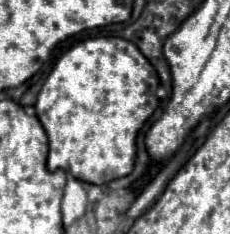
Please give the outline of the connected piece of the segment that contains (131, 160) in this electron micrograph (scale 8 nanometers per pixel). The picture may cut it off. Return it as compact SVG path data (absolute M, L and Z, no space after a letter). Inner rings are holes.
M97 37L76 43L55 63L35 103L37 117L49 137L47 169L63 169L75 179L93 185L103 185L129 175L133 171L137 155L137 133L159 105L159 99L155 95L157 87L157 71L145 59L139 47L135 47L135 43L121 37Z

